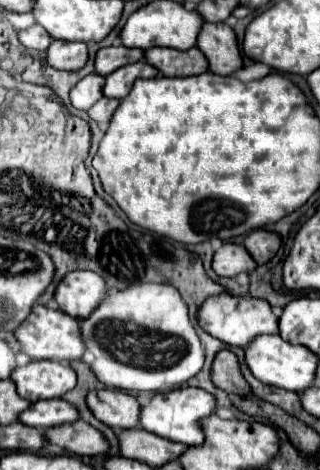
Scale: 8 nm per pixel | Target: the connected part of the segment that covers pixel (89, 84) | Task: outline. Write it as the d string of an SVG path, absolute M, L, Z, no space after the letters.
M88 74L72 88L70 92L72 106L78 110L88 110L94 102L98 102L98 98L104 96L102 86L104 86L104 78L100 74Z

